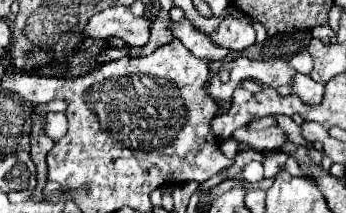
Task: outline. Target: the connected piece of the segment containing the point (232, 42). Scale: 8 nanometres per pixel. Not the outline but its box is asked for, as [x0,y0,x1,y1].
[207,17,255,51]

